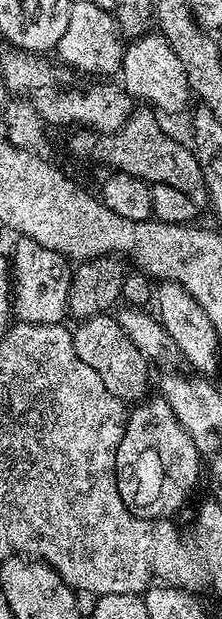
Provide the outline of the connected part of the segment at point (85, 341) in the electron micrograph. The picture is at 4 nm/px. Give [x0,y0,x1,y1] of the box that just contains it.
[73,315,147,403]

